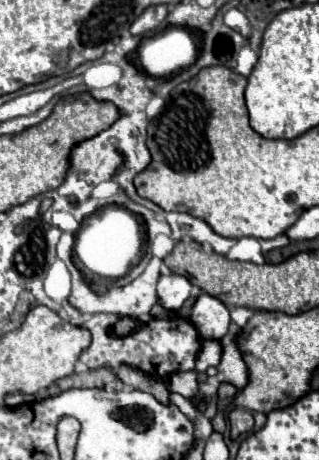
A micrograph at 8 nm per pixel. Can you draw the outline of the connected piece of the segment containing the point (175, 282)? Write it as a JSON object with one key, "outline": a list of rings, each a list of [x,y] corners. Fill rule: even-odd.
{"outline":[[[176,273],[158,279],[158,301],[168,311],[178,311],[192,293],[192,283]]]}

